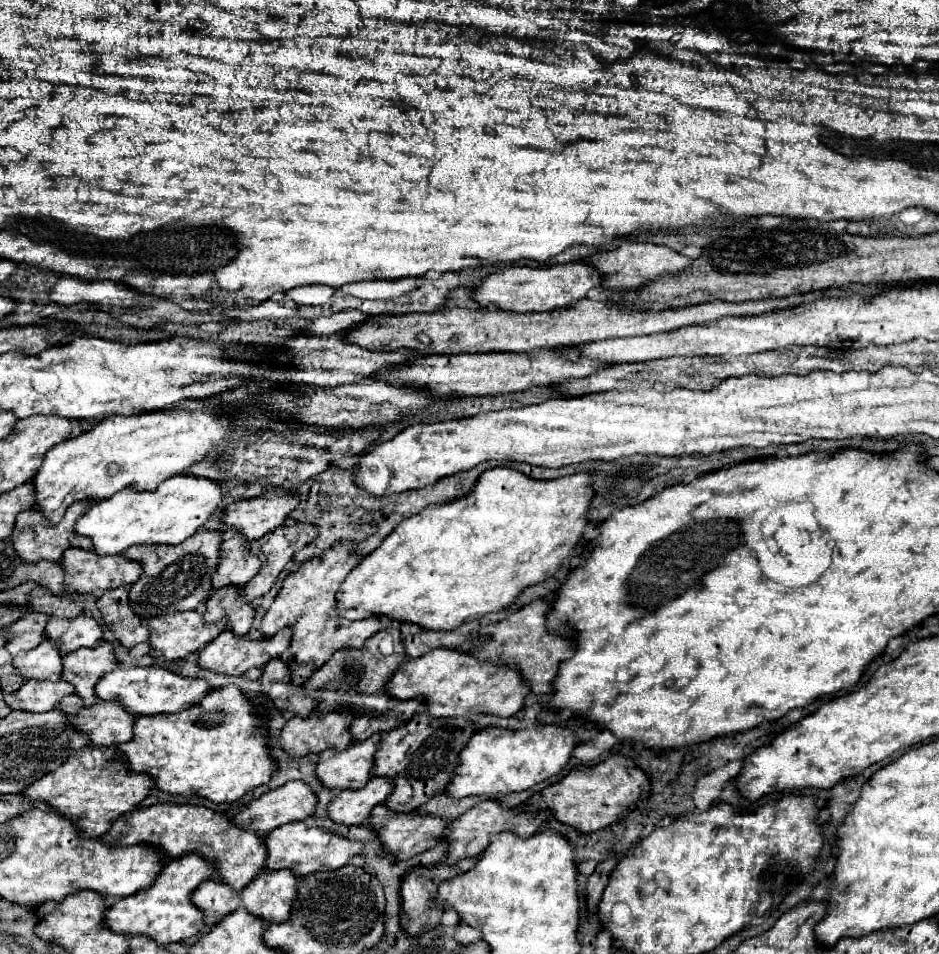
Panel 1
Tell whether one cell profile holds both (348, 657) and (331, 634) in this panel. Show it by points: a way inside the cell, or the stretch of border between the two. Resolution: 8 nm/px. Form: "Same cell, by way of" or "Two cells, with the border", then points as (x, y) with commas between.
Two cells, with the border (302, 686), (337, 650), (342, 650), (343, 648), (362, 648), (366, 641), (379, 631)

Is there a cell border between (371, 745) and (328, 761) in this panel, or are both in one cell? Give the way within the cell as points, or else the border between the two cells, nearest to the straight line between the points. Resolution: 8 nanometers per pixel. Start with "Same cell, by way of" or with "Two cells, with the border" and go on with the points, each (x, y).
Same cell, by way of (349, 757)

